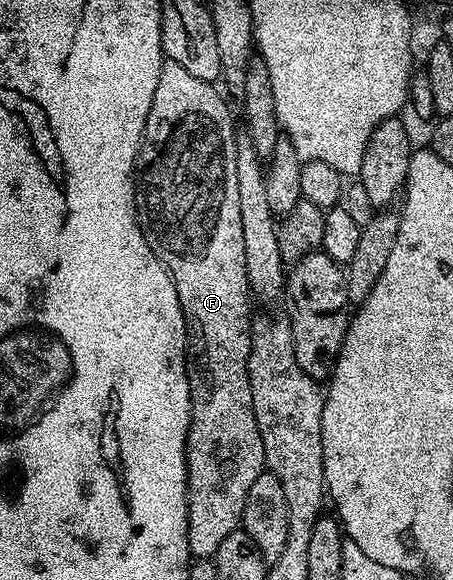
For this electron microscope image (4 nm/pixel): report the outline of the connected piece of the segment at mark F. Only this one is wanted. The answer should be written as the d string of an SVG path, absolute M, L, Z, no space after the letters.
M170 60L164 61L161 76L157 80L157 92L153 92L153 104L149 108L145 132L139 139L139 154L133 159L135 209L139 215L139 226L143 230L149 248L157 256L160 264L167 269L177 288L181 312L187 325L187 375L191 393L191 431L187 437L187 531L189 532L189 548L192 555L199 560L214 559L217 548L221 548L221 540L225 540L229 532L240 529L245 496L249 496L249 487L252 486L253 480L257 480L257 476L265 473L267 465L265 448L261 444L261 432L257 428L257 420L253 412L253 392L247 375L251 351L253 295L247 284L245 232L241 232L241 203L237 201L237 160L235 159L237 129L235 130L234 124L231 123L231 110L227 107L228 99L222 93L219 95L215 89L212 83L197 80L197 76L190 74L186 68L181 68L181 64Z

